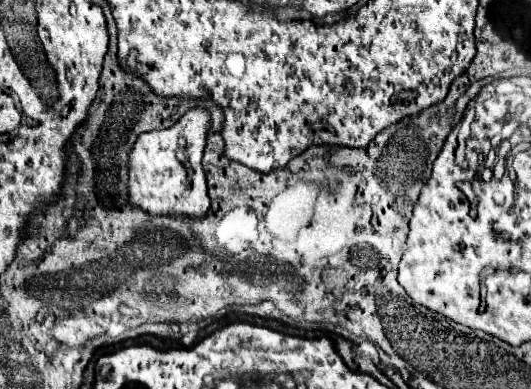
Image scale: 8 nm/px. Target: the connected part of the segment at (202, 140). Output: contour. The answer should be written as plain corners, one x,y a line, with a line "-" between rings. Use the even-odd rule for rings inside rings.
194,108
190,110
190,114
184,114
180,122
176,122
168,130
154,130
140,134
134,148
128,154
128,204
142,208
150,216
174,216
184,220
204,218
210,210
206,174
200,164
202,150
206,144
206,128
208,128
208,112
202,108
-
178,148
184,150
192,170
188,190
184,188
186,182
184,164
180,164
174,156
174,150

